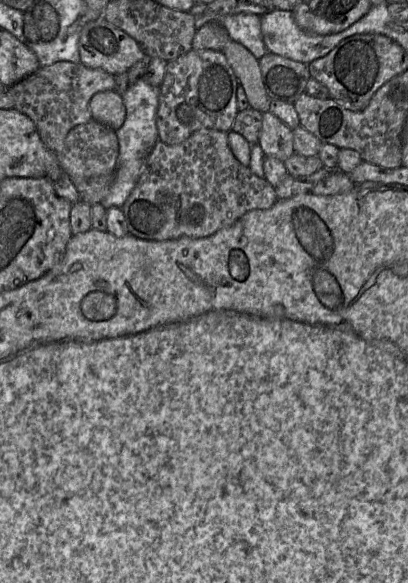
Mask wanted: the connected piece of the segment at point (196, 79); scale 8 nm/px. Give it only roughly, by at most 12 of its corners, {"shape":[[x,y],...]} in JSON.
{"shape":[[222,51],[167,63],[159,141],[229,132],[239,82]]}

